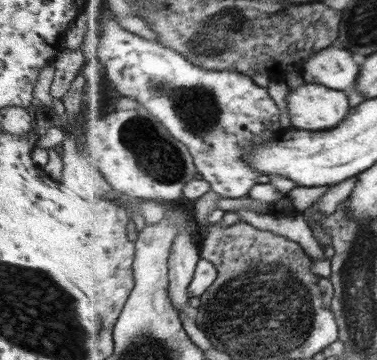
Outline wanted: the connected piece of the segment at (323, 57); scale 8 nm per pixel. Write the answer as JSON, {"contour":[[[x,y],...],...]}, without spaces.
{"contour":[[[328,47],[313,53],[303,65],[303,79],[308,83],[328,85],[330,89],[351,91],[356,85],[360,65],[346,49]]]}

